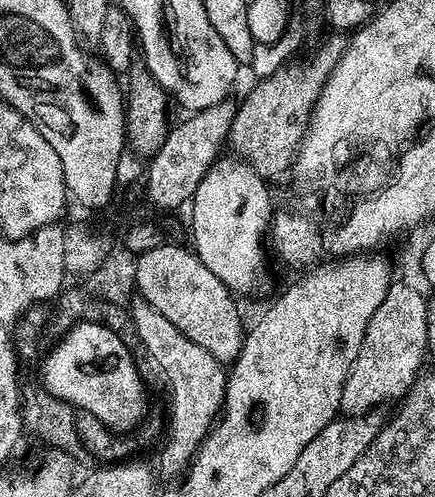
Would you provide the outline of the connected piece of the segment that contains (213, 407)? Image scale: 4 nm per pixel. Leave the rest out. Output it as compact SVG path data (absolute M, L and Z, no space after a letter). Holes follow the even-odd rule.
M137 296L132 299L131 313L135 332L151 352L158 371L169 381L169 406L167 405L167 437L164 439L165 451L161 454L161 470L167 477L176 479L184 475L189 463L197 455L205 437L209 435L225 404L225 383L227 370L223 363L207 348L199 348L195 340L187 340L171 320L166 320L160 312L155 312ZM177 474L177 475L176 475Z

